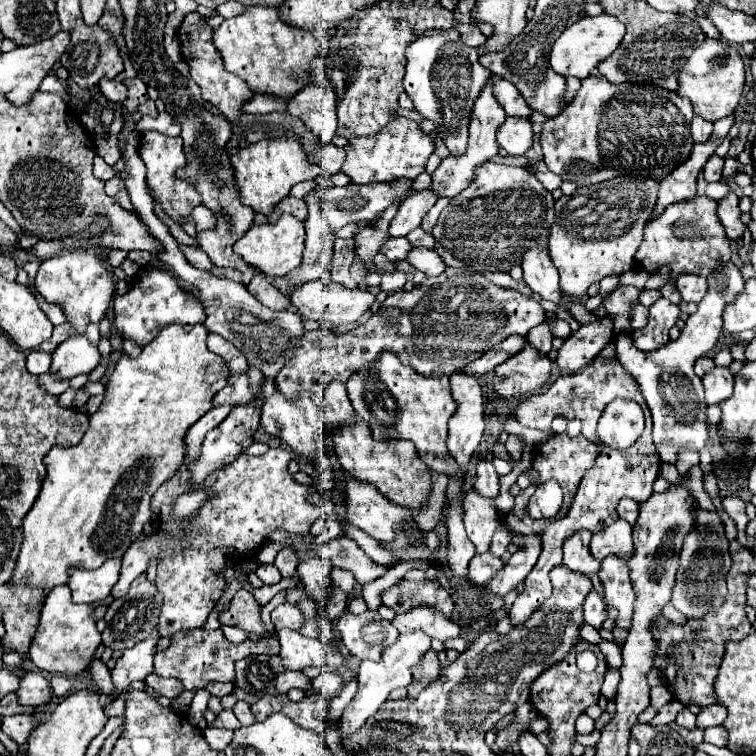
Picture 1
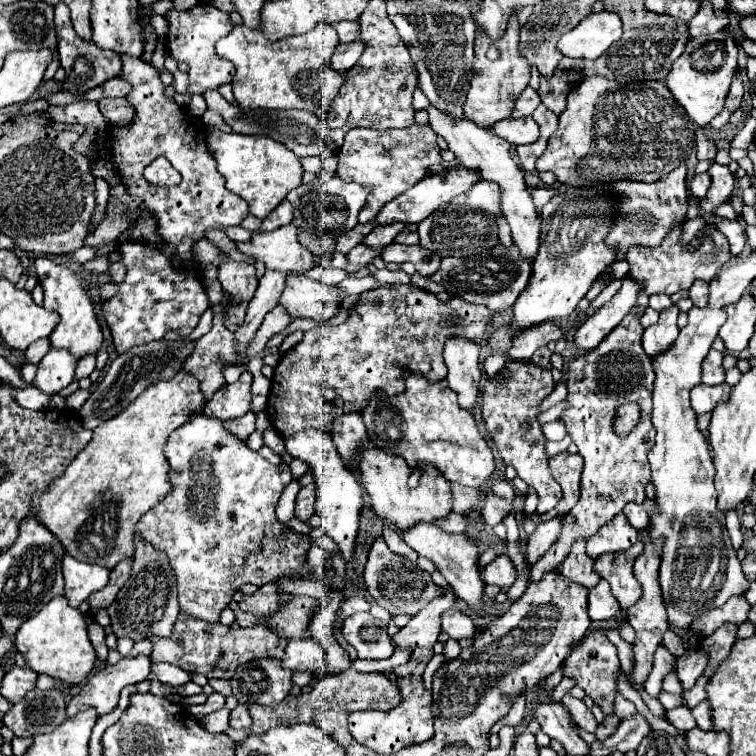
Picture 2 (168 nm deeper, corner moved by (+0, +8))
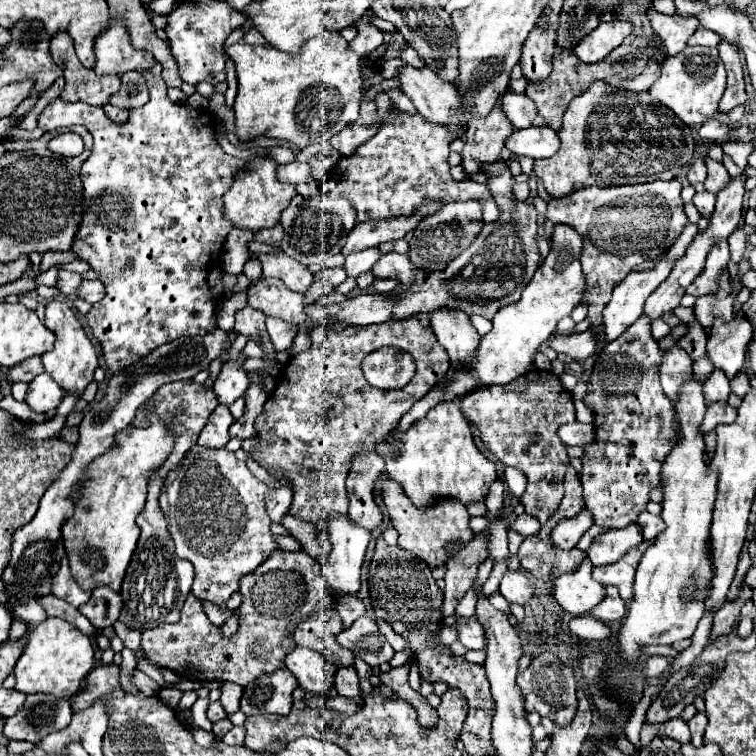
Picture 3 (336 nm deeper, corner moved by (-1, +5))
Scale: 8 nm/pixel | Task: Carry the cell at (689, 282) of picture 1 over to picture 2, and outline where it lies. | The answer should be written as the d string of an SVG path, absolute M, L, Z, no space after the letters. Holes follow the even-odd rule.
M697 280L689 290L689 298L693 300L695 306L703 308L703 304L707 304L707 298L709 298L709 284L703 280Z

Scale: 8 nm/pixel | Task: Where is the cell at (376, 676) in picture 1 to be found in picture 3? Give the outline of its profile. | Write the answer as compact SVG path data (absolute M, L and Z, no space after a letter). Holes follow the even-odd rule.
M476 537L474 541L468 543L468 547L460 555L456 555L456 559L448 559L446 577L444 577L446 597L442 603L442 619L448 615L454 615L458 601L466 595L466 591L472 587L472 583L476 579L478 565L484 559L488 559L486 541L488 539Z

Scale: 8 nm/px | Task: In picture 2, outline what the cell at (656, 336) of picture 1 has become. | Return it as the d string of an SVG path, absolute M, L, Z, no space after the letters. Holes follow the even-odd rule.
M671 306L661 312L659 322L655 326L645 328L643 348L651 358L655 358L655 356L659 356L659 352L665 352L667 348L671 348L671 344L677 340L677 334L679 334L679 328L675 324L677 314L679 314L677 306Z

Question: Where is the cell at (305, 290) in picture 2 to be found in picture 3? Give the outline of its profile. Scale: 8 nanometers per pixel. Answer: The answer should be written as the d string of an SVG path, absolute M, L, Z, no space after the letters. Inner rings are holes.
M260 279L248 289L248 303L266 315L280 317L286 323L300 325L308 319L306 293L288 291L280 279Z

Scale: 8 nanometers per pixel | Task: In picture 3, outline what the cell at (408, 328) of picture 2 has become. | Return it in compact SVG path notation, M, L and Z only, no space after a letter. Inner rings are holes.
M414 315L406 319L390 319L380 325L348 325L348 323L336 323L334 327L318 327L310 335L310 349L298 353L292 357L280 371L276 389L268 397L264 405L264 415L256 421L256 429L260 435L260 449L254 453L256 461L260 465L272 465L278 471L312 471L312 467L320 467L324 463L324 451L332 451L332 447L348 447L352 455L360 451L362 447L374 447L376 441L380 441L384 435L388 435L400 421L400 417L422 399L450 369L450 359L446 353L442 353L442 347L430 327L428 315ZM384 345L398 345L400 349L408 351L416 359L416 375L414 383L408 383L402 389L396 391L384 391L368 385L364 373L362 373L362 359Z

